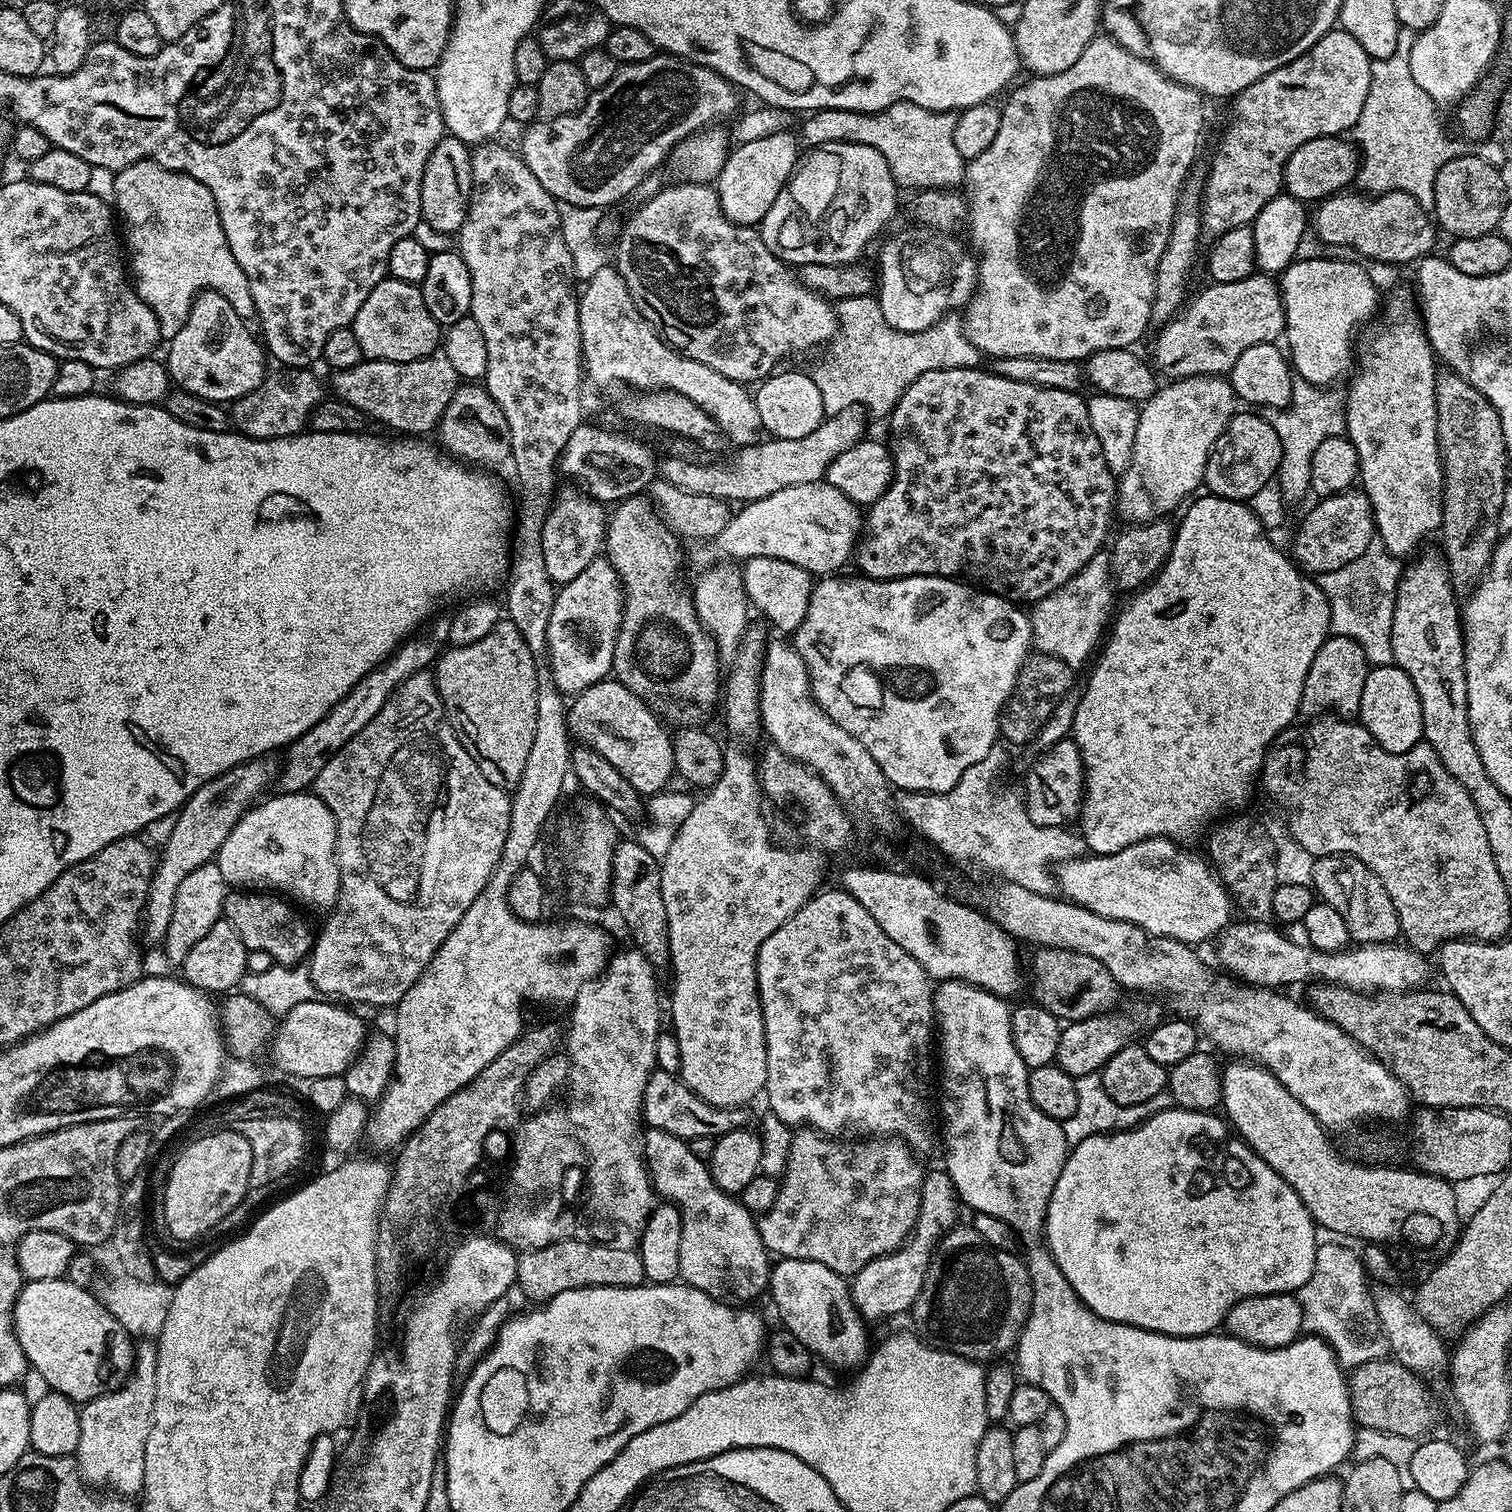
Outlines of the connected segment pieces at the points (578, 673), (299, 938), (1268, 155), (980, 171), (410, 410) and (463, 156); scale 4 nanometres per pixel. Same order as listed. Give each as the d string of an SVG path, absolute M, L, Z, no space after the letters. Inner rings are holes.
M597 558L578 574L570 583L563 585L556 593L556 601L550 615L550 626L546 631L548 643L549 666L553 670L554 682L563 694L579 694L591 684L605 679L612 671L614 662L614 646L618 638L618 630L624 613L624 589L620 587L620 579L614 566L607 558Z
M232 890L224 899L223 919L238 930L238 938L242 938L249 952L270 954L280 966L296 966L309 959L314 943L314 928L312 932L311 926L291 906L287 899L264 890Z
M1333 30L1314 42L1294 62L1266 74L1231 97L1232 117L1212 152L1212 165L1204 180L1204 205L1198 210L1202 228L1209 237L1221 236L1232 228L1251 225L1262 206L1273 203L1284 187L1283 169L1287 160L1303 143L1323 136L1339 137L1348 128L1355 129L1370 90L1373 59L1358 46L1348 32Z
M1098 34L1090 42L1090 46L1086 46L1086 50L1082 50L1078 62L1074 62L1074 66L1070 66L1070 70L1062 70L1053 76L1033 75L1031 78L1028 78L1032 80L1026 81L1021 88L1013 87L1011 89L1011 92L1013 91L1012 97L1005 104L1002 104L1000 125L998 126L998 134L994 137L994 142L990 142L990 146L986 146L986 150L982 150L982 154L978 154L978 158L967 161L963 165L962 195L967 200L968 205L966 225L968 224L968 232L972 235L972 240L970 239L971 247L978 253L978 263L976 265L976 290L972 294L972 299L968 301L966 307L963 309L962 323L965 332L967 332L970 338L970 342L985 357L1033 356L1034 358L1066 359L1080 362L1102 350L1132 348L1143 338L1144 331L1149 330L1151 325L1151 304L1154 302L1155 296L1156 267L1159 264L1159 259L1162 258L1163 251L1166 250L1172 224L1178 215L1176 203L1180 200L1180 187L1183 186L1184 179L1187 178L1188 171L1191 170L1192 163L1196 160L1196 151L1200 148L1200 135L1204 132L1204 103L1206 103L1206 97L1203 92L1188 88L1185 84L1179 84L1173 80L1168 79L1166 82L1162 82L1162 90L1160 88L1152 88L1152 72L1155 69L1156 67L1153 64L1149 64L1148 61L1141 60L1139 56L1133 56L1131 52L1127 52L1111 36Z
M443 350L431 352L428 356L418 358L414 362L386 362L385 360L361 360L358 366L347 368L341 372L332 372L332 388L335 399L344 400L358 411L364 413L369 421L377 420L388 428L393 428L396 434L424 434L437 427L443 412L450 406L450 400L461 386L459 374L454 370L454 362Z
M445 135L434 146L434 154L426 162L422 178L422 198L420 215L423 223L434 226L449 234L459 233L460 227L468 220L468 211L472 201L472 152L469 145L458 138Z

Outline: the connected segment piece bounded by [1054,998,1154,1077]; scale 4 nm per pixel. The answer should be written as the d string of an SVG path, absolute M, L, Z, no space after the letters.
M1144 998L1134 999L1138 1000L1128 1000L1124 1005L1121 1003L1120 1012L1112 1010L1107 1014L1065 1023L1060 1029L1054 1063L1074 1077L1099 1073L1107 1060L1114 1058L1114 1054L1118 1054L1118 1050L1122 1050L1126 1044L1133 1043L1153 1023L1152 1008L1147 1004L1149 1001Z

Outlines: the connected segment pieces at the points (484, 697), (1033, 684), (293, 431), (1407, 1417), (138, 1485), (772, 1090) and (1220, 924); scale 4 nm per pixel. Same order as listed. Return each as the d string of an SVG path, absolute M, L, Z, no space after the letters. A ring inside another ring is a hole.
M504 618L478 642L449 647L434 665L434 679L445 716L482 774L505 790L514 789L534 743L538 714L535 660L518 627Z
M1032 654L1020 667L1020 677L1016 680L1016 688L1012 697L1000 713L1000 736L1012 744L1028 744L1032 742L1040 727L1050 718L1051 712L1059 700L1074 684L1074 670L1066 662L1056 656Z
M285 367L281 372L284 372L281 376L265 375L263 382L254 390L250 390L250 394L231 401L230 420L235 431L239 432L240 435L249 436L255 440L269 440L270 438L282 438L283 436L299 436L309 427L312 411L322 401L319 378L308 368Z
M1395 1359L1366 1362L1347 1377L1352 1419L1361 1429L1420 1438L1436 1420L1436 1408L1423 1379Z
M152 1342L135 1345L136 1358L132 1361L132 1374L120 1385L118 1390L104 1392L87 1401L80 1408L82 1434L74 1453L80 1466L80 1475L92 1486L105 1484L105 1489L125 1498L132 1498L143 1489L146 1470L146 1438L152 1429L152 1411L156 1397L156 1346Z
M817 891L792 915L782 922L758 950L756 977L762 1002L762 1018L766 1026L766 1082L764 1092L772 1112L784 1124L807 1126L817 1132L833 1138L845 1135L844 1131L851 1126L855 1135L860 1138L899 1138L912 1149L913 1153L928 1152L932 1148L932 1139L937 1139L938 1128L932 1125L932 1092L934 1096L934 1021L936 1010L932 1006L934 995L933 981L922 970L922 966L910 954L894 942L878 926L878 922L849 892Z
M1152 836L1149 840L1139 840L1117 852L1081 854L1075 860L1065 860L1059 865L1060 888L1064 891L1061 893L1072 903L1081 904L1086 910L1094 910L1094 914L1137 924L1155 936L1200 946L1203 940L1210 940L1228 927L1233 919L1234 900L1223 879L1210 867L1209 861L1204 858L1199 860L1184 848L1187 847L1175 840Z

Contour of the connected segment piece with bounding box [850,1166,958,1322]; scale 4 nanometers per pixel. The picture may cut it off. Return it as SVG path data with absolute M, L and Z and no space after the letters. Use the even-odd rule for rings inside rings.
M940 1166L933 1172L925 1171L920 1191L920 1213L912 1228L911 1237L904 1241L904 1246L897 1252L874 1258L874 1262L866 1262L866 1266L862 1266L862 1270L851 1277L852 1301L865 1321L884 1320L887 1316L900 1316L903 1312L905 1315L911 1309L922 1290L928 1264L932 1261L932 1253L936 1251L941 1236L948 1229L957 1227L956 1208L958 1209L956 1187L947 1171Z

